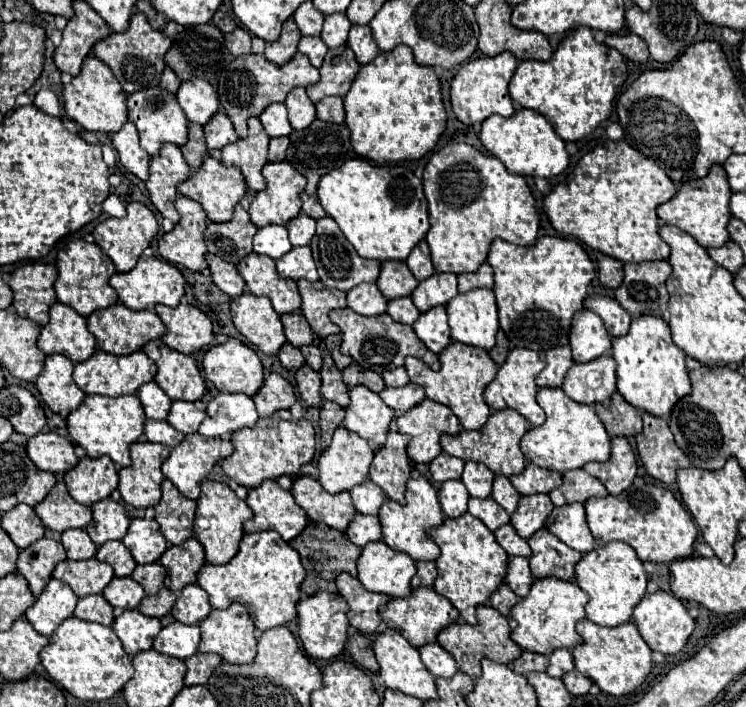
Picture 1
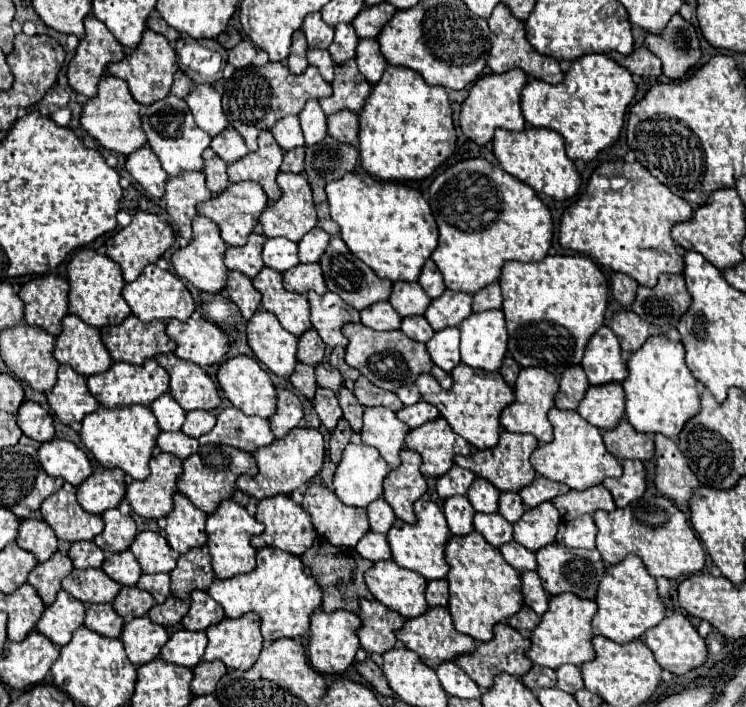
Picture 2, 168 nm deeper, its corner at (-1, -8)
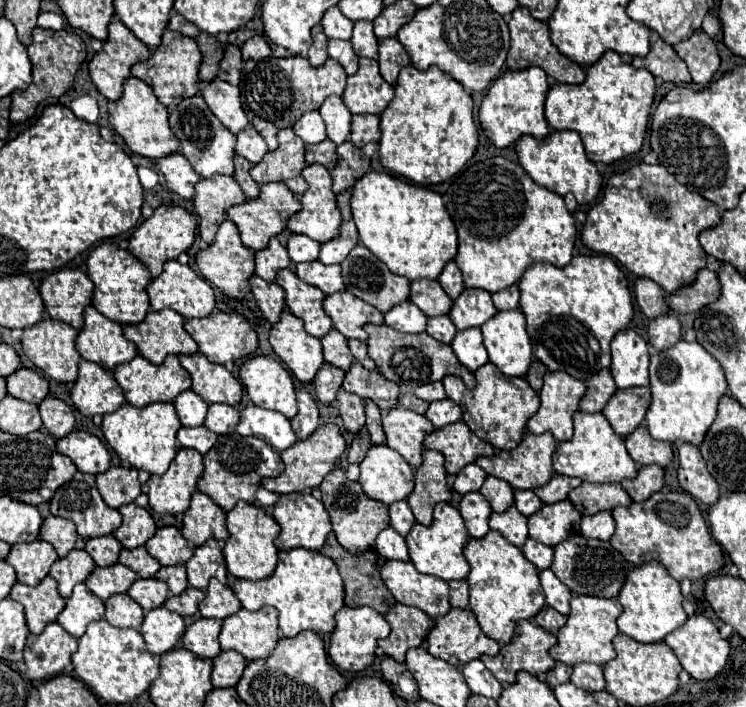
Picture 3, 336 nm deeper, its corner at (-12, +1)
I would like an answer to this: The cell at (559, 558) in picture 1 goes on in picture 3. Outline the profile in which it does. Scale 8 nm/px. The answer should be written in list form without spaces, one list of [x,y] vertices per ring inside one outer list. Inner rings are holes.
[[[572,536],[560,542],[554,548],[552,572],[574,592],[582,596],[598,596],[598,598],[616,598],[626,582],[628,570],[632,568],[624,556],[612,548],[610,542],[590,540],[584,536]]]

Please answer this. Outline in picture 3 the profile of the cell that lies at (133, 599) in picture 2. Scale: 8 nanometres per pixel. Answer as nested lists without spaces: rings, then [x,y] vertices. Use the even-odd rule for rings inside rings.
[[[138,578],[132,588],[128,590],[130,598],[136,600],[144,610],[152,610],[152,608],[160,608],[164,606],[166,598],[168,598],[168,586],[162,580],[156,578]]]

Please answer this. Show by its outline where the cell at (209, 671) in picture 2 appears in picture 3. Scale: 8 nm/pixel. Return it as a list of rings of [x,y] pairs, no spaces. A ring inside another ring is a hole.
[[[234,650],[220,652],[214,658],[212,684],[214,688],[234,688],[246,668],[246,658]]]

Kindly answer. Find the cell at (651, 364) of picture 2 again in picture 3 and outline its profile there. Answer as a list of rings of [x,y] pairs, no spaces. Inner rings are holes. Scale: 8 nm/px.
[[[680,340],[670,350],[650,358],[652,408],[648,408],[648,432],[662,442],[688,442],[700,446],[718,414],[718,400],[728,392],[722,366],[698,342]]]

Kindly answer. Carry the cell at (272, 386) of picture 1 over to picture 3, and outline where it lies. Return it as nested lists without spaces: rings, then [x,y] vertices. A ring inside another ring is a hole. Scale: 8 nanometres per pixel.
[[[304,388],[298,390],[296,396],[298,396],[298,414],[292,418],[292,428],[300,440],[306,440],[320,426],[318,408],[314,398]]]

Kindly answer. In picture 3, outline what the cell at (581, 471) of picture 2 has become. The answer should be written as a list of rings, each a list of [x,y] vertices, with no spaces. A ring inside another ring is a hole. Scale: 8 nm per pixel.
[[[576,412],[574,416],[574,436],[568,442],[560,442],[554,452],[554,472],[562,476],[576,476],[584,482],[622,482],[624,478],[634,478],[638,474],[636,462],[630,458],[624,438],[616,436],[604,414]]]

